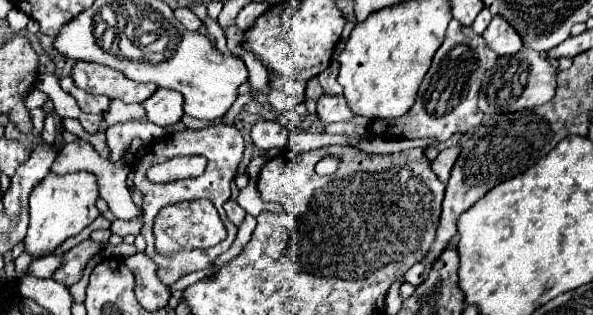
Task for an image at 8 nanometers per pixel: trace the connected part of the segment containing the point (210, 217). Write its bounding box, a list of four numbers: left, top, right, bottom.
[153,199,223,255]

